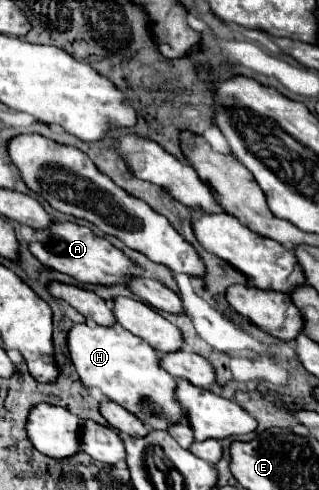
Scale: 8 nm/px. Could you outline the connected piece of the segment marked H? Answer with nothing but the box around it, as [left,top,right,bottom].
[67,323,185,429]

